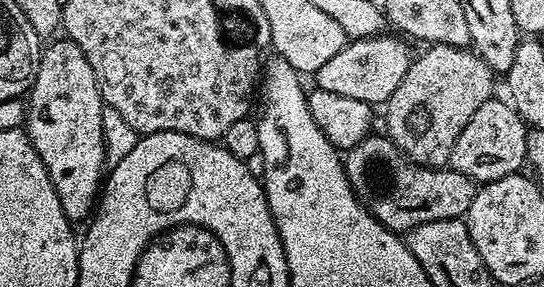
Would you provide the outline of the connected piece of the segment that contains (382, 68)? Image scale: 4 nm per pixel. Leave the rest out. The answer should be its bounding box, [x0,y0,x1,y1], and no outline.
[314,35,413,107]

